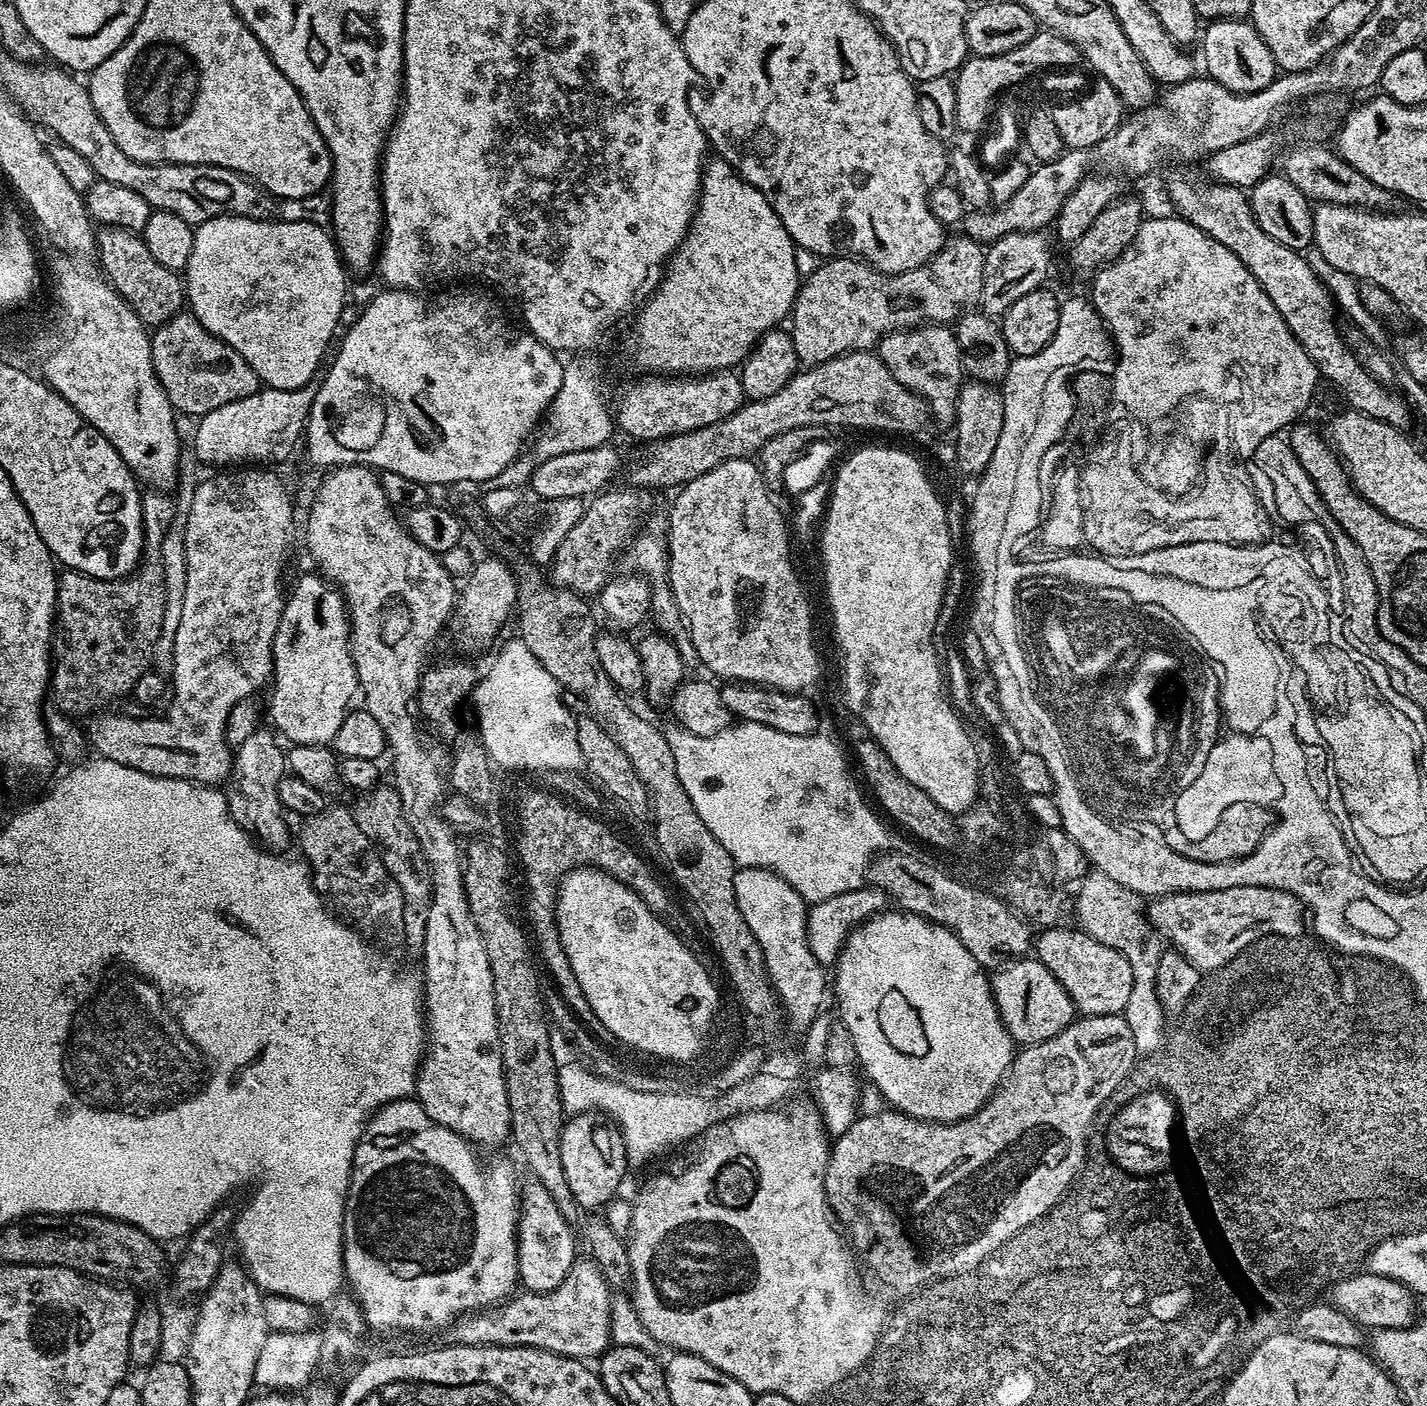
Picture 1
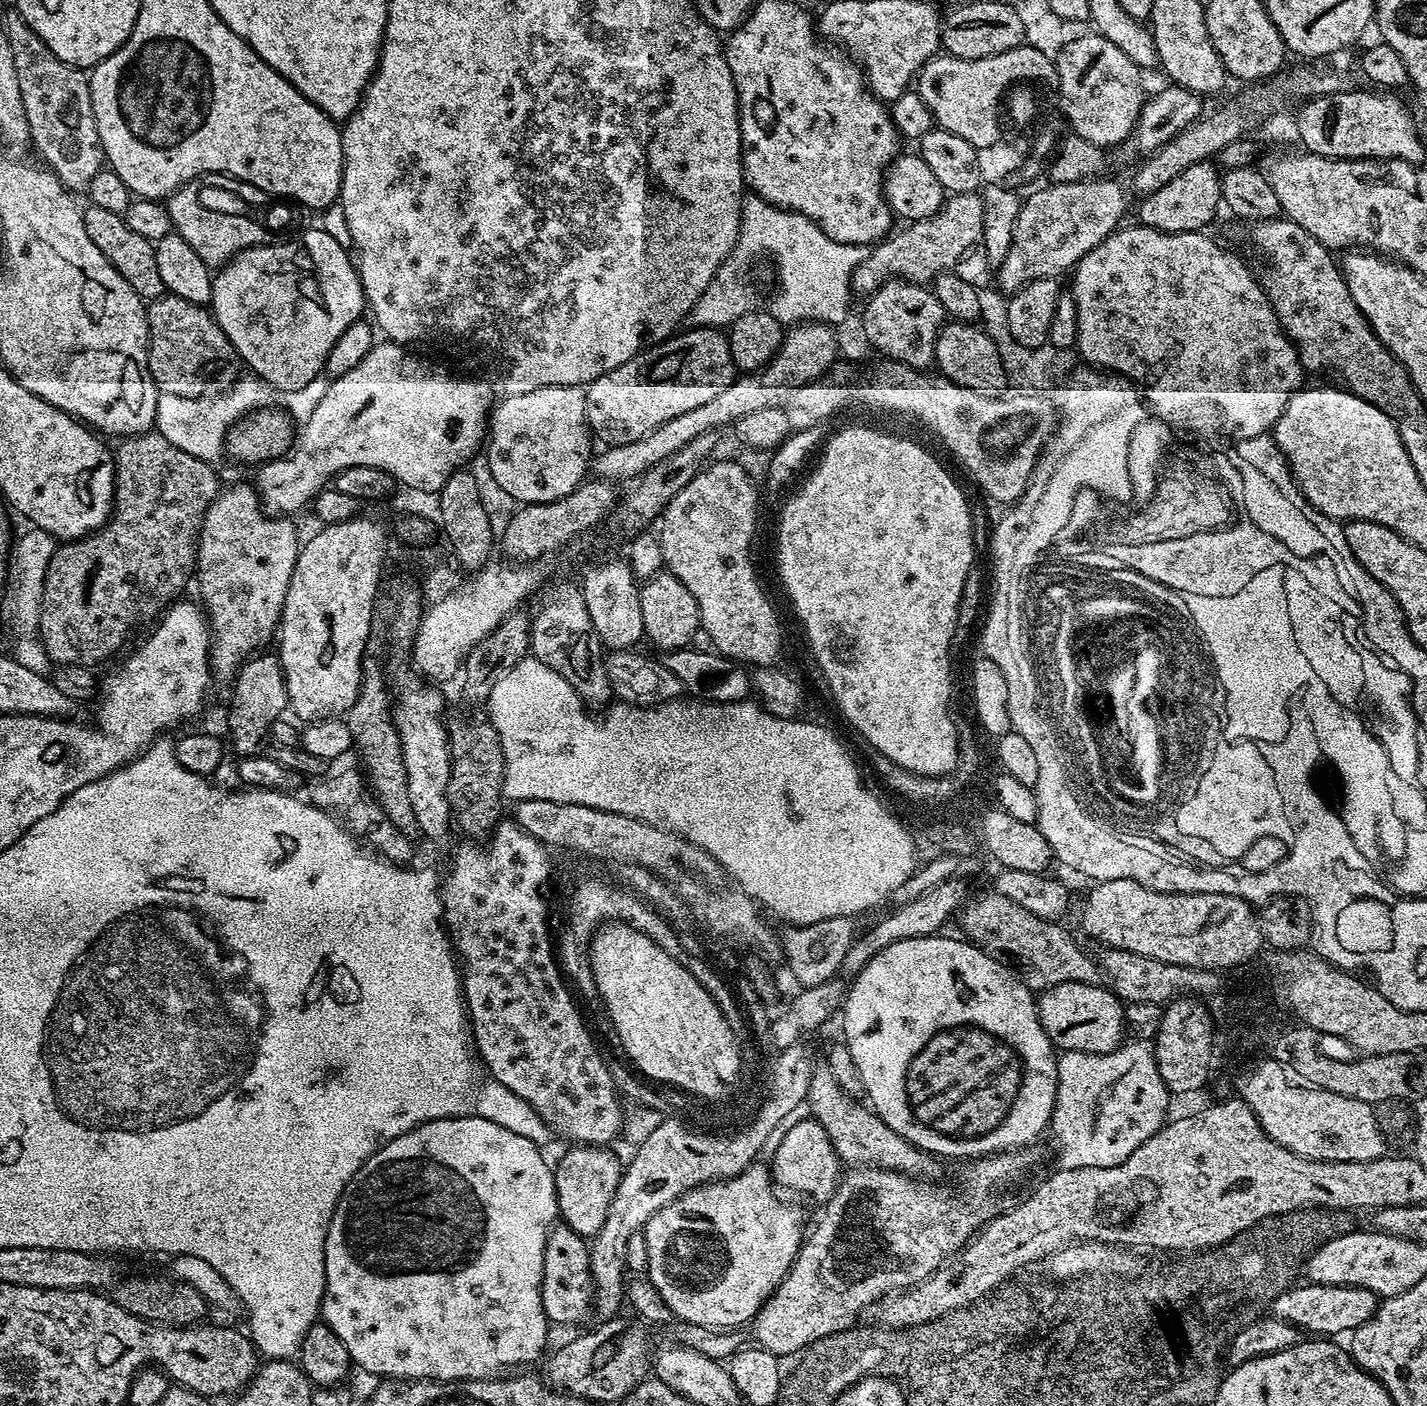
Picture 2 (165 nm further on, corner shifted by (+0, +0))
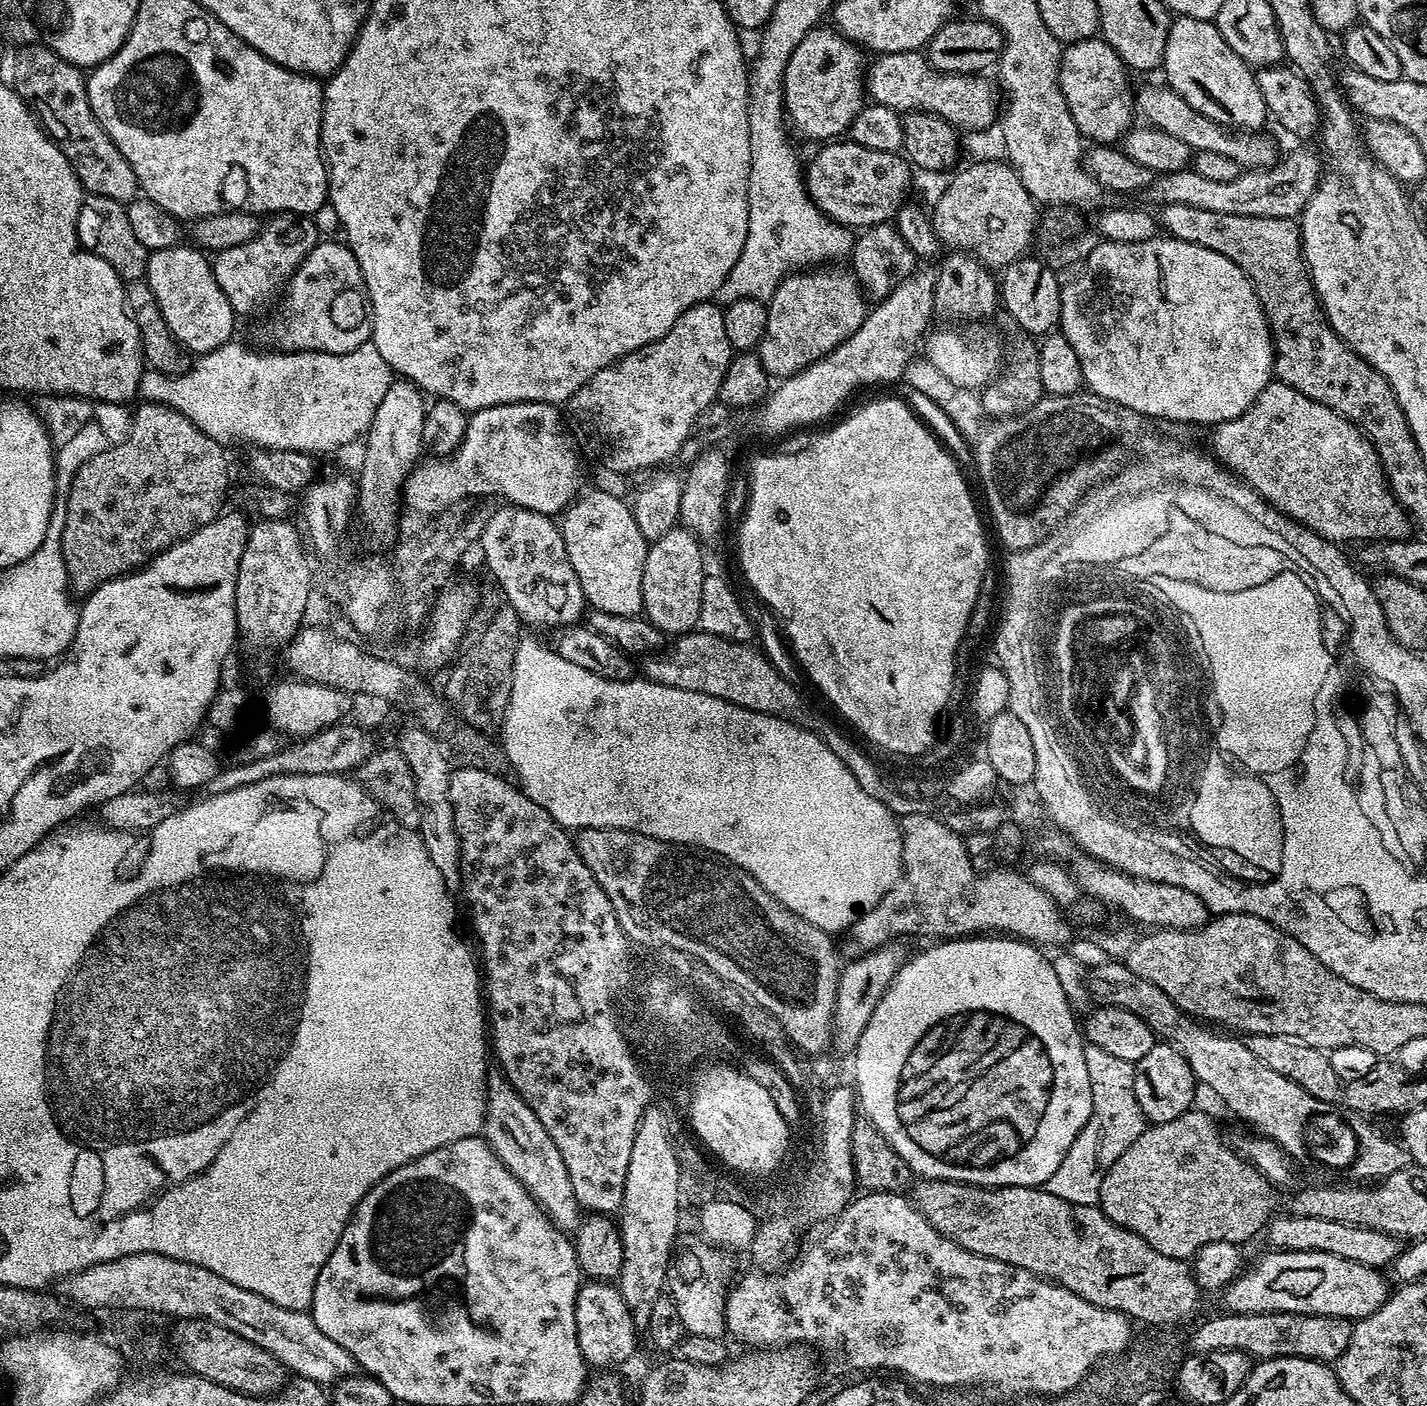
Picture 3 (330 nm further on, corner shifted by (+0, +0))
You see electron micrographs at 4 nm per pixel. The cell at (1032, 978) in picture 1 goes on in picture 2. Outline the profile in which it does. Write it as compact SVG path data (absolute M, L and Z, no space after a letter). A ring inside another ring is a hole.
M1080 982L1053 984L1044 991L1048 992L1039 993L1036 1013L1057 1049L1066 1052L1092 1053L1099 1058L1121 1047L1126 1038L1124 1032L1126 1034L1128 1025L1123 1001L1115 992L1100 984Z

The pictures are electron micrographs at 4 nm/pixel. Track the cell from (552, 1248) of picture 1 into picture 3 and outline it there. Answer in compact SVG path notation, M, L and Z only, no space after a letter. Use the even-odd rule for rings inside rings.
M602 1280L581 1283L576 1299L576 1333L585 1361L591 1367L593 1364L593 1369L615 1369L615 1364L624 1364L635 1354L638 1329L615 1283Z

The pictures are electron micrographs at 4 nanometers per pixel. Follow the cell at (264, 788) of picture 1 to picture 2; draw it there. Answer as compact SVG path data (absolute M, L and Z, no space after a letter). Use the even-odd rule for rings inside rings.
M256 654L245 660L230 684L232 701L228 704L228 732L241 757L255 756L261 751L262 745L269 739L271 724L281 719L288 708L284 671L279 659L275 655L260 655L264 654Z

